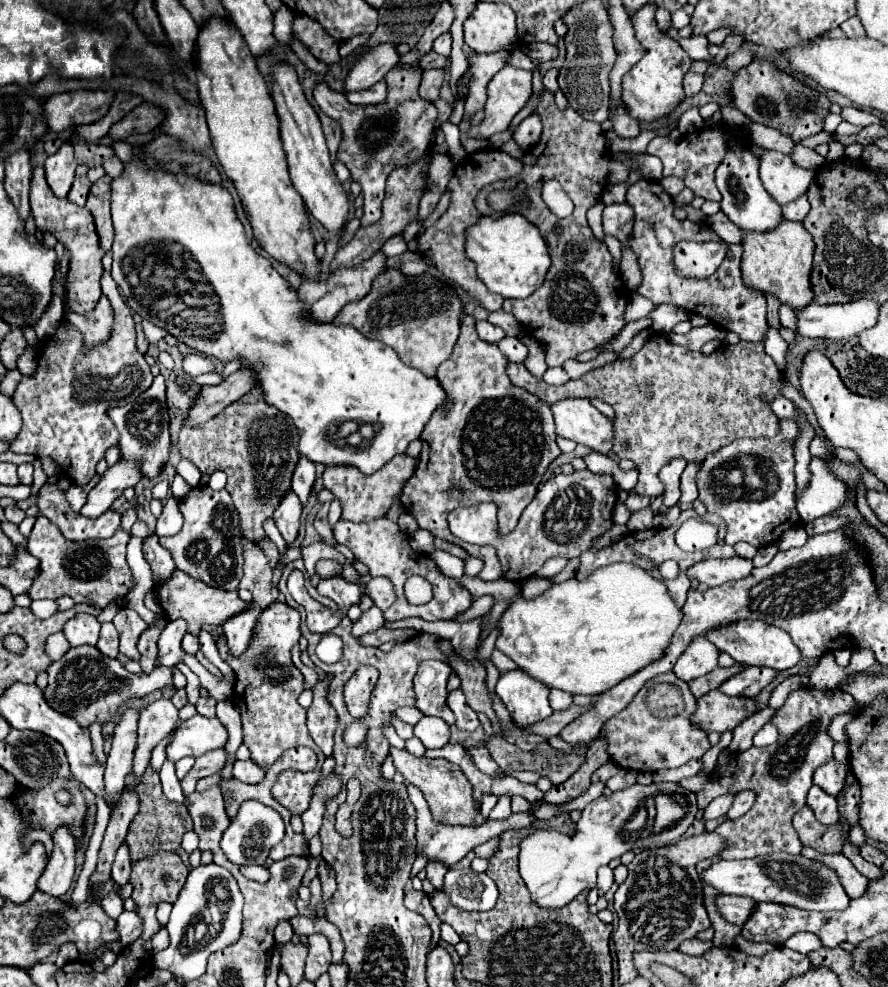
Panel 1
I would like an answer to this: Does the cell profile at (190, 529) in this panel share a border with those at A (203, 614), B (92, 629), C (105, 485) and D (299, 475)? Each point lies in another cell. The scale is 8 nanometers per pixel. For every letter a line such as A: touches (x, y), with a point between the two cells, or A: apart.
A: touches (204, 581)
B: apart
C: apart
D: apart

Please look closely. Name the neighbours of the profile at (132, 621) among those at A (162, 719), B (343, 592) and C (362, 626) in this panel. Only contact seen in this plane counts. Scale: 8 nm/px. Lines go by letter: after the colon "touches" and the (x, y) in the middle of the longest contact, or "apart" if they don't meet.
A: apart
B: apart
C: apart

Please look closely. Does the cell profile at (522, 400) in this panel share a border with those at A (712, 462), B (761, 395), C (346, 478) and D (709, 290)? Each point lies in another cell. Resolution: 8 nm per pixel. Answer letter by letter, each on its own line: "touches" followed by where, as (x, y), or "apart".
A: apart
B: touches (523, 388)
C: touches (411, 476)
D: apart

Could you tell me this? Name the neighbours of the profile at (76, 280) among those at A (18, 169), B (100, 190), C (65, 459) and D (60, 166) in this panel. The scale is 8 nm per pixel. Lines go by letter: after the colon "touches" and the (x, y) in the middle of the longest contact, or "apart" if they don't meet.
A: touches (29, 192)
B: touches (95, 229)
C: touches (100, 283)
D: touches (49, 187)

